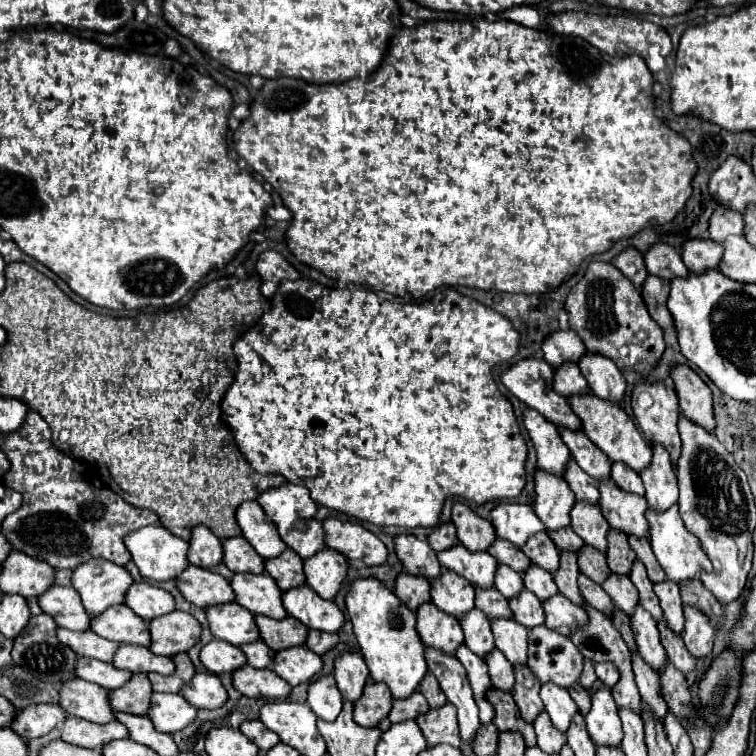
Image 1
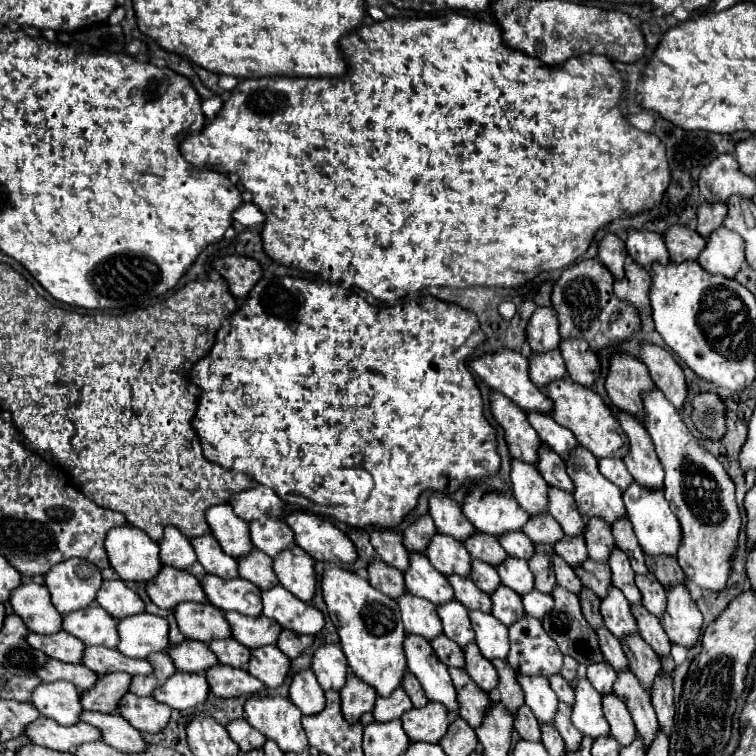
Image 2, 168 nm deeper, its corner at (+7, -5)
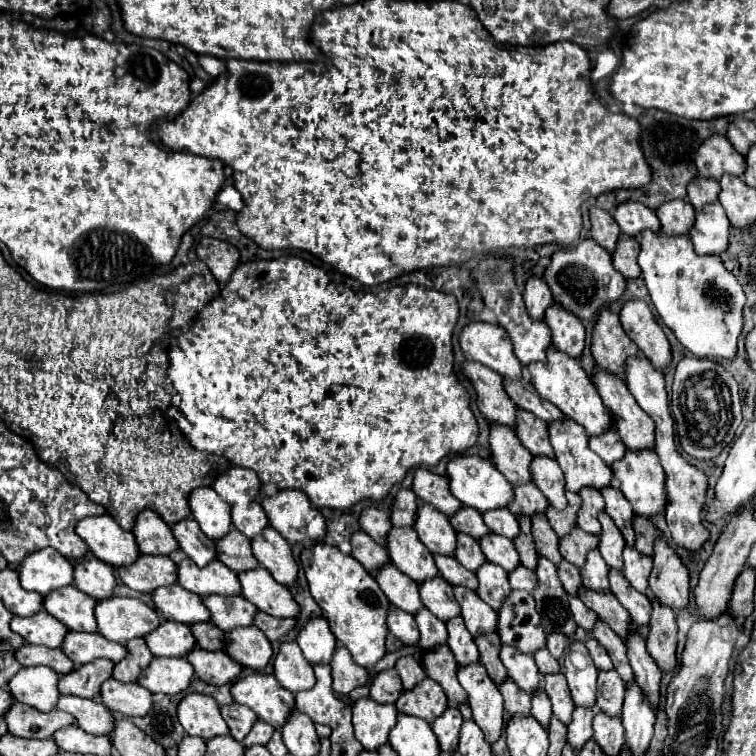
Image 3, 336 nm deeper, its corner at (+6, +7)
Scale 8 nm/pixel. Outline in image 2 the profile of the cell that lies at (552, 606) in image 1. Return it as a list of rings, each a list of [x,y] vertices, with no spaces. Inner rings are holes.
[[[534,590],[532,594],[530,594],[530,592],[524,594],[522,600],[524,600],[524,610],[526,610],[526,614],[530,614],[530,616],[534,616],[534,618],[538,618],[538,620],[542,620],[542,618],[554,608],[552,596],[542,594],[542,592],[538,592],[538,590]]]

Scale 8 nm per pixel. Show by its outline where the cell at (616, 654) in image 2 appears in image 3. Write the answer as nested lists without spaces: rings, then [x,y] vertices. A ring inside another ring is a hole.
[[[569,594],[569,610],[573,614],[573,620],[577,622],[577,626],[585,628],[589,632],[589,628],[593,628],[595,620],[597,620],[597,614],[589,608],[585,608],[585,604],[577,598],[577,596],[571,596]]]

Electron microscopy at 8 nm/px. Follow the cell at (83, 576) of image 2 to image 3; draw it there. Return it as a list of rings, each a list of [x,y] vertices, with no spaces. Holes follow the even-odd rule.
[[[53,548],[27,554],[15,570],[25,590],[39,592],[43,596],[53,588],[63,588],[73,582],[73,564],[59,552],[53,552]]]

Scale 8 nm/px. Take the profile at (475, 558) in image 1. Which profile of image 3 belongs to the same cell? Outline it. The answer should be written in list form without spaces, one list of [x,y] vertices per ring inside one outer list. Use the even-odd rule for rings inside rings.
[[[419,500],[413,528],[419,534],[421,542],[433,554],[453,554],[453,548],[457,544],[457,532],[451,528],[447,516],[439,512],[435,506]]]

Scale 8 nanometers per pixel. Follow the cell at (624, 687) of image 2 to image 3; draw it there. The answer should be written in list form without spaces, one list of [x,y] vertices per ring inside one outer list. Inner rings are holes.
[[[597,620],[597,622],[595,622],[595,626],[593,626],[593,630],[591,630],[591,636],[593,636],[595,640],[599,640],[599,642],[607,648],[607,652],[609,652],[613,664],[615,664],[615,670],[619,672],[619,676],[621,676],[625,682],[633,680],[633,670],[629,668],[629,660],[627,660],[627,656],[625,656],[623,640],[621,640],[603,620]]]

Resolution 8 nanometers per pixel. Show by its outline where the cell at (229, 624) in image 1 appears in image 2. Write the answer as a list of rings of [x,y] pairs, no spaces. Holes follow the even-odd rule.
[[[184,602],[176,610],[176,620],[180,626],[180,632],[186,638],[200,640],[200,642],[212,642],[212,640],[228,640],[232,638],[230,624],[224,620],[224,612],[218,610],[212,604],[196,604],[196,602]]]

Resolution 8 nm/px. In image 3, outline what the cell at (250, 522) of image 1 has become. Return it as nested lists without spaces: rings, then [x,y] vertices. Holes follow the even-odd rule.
[[[195,488],[189,494],[189,508],[201,532],[211,540],[225,536],[225,532],[233,528],[229,520],[229,506],[211,488]]]

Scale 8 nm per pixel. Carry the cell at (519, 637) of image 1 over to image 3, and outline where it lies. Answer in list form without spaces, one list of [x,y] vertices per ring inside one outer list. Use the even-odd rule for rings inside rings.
[[[453,586],[453,594],[461,606],[461,618],[473,636],[495,632],[497,612],[493,608],[489,608],[473,590],[465,586]]]

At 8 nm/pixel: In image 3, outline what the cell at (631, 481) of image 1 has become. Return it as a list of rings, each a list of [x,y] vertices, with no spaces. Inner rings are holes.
[[[609,428],[599,436],[591,436],[589,438],[589,448],[595,454],[599,454],[607,466],[611,466],[615,460],[621,460],[621,456],[627,450],[625,444],[621,442],[621,438],[617,436],[615,428]]]

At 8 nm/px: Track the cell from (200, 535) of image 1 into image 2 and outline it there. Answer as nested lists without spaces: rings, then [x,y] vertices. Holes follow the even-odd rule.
[[[176,526],[164,530],[164,540],[160,544],[160,560],[166,566],[186,570],[196,562],[196,550],[188,536],[184,536]]]

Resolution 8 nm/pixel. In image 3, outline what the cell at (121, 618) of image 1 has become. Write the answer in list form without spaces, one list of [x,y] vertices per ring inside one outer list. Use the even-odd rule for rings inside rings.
[[[73,586],[57,588],[43,598],[43,608],[75,632],[97,632],[93,620],[95,604],[93,598],[83,596],[83,592],[77,592]]]

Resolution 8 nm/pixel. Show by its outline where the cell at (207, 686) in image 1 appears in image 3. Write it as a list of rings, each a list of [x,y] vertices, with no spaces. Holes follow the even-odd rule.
[[[153,658],[137,676],[137,684],[149,692],[179,694],[187,690],[193,678],[193,666],[185,658]]]

